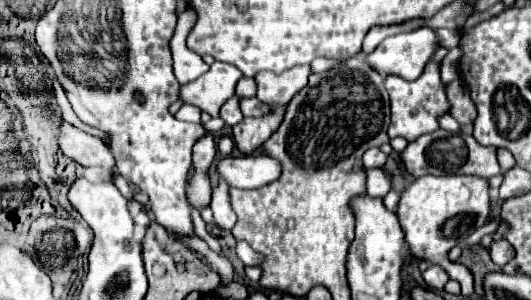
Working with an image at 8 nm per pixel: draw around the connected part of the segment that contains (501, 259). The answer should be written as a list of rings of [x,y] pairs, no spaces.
[[[500,239],[500,241],[494,241],[492,245],[490,245],[490,257],[492,257],[492,261],[496,263],[496,265],[506,265],[508,263],[508,259],[512,259],[512,255],[514,255],[514,249],[512,249],[512,245],[506,241],[506,239]]]

